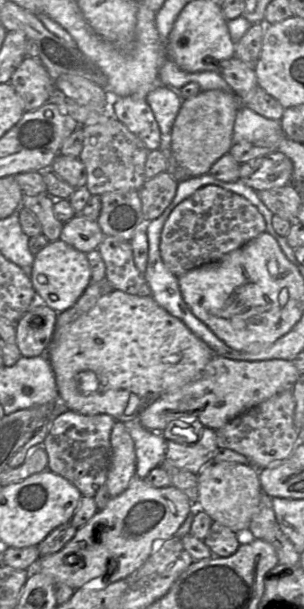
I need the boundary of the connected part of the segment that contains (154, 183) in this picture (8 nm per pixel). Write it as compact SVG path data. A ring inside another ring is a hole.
M167 171L145 180L138 191L146 221L153 221L165 211L175 197L177 186L178 181Z

